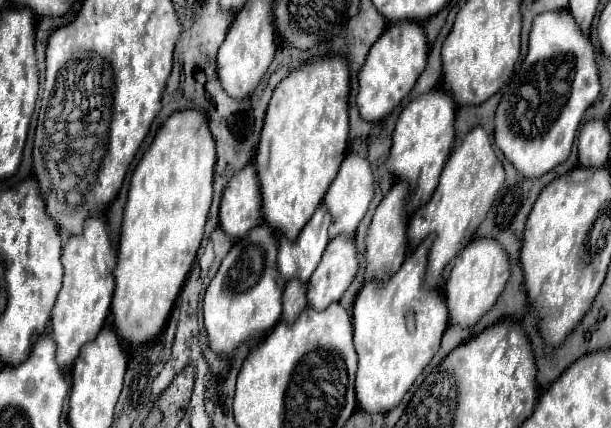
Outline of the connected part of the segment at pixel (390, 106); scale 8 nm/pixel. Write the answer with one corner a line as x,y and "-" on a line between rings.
414,21
394,23
382,33
382,37
372,45
366,63
358,75
360,79
360,93
358,93
358,109
364,121
380,121
388,113
392,113
400,101
412,91
416,79
426,69
428,57
428,43
424,29

